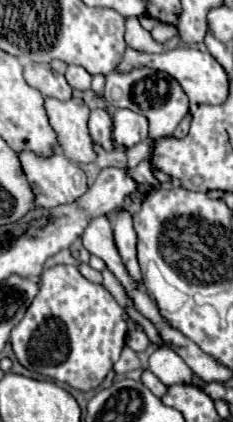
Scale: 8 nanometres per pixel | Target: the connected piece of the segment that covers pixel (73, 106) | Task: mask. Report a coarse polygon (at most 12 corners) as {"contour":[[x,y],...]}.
{"contour":[[45,98],[59,150],[93,162],[89,108],[81,98]]}

